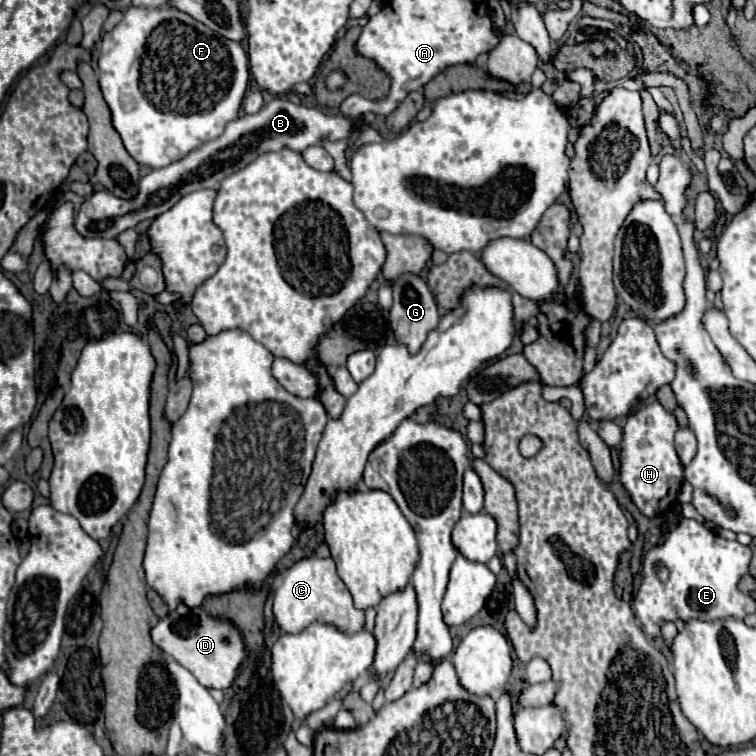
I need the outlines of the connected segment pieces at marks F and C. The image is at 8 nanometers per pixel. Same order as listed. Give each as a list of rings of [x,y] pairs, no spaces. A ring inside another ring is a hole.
[[[130,6],[124,12],[122,22],[116,24],[112,32],[102,36],[98,76],[102,94],[112,112],[112,124],[122,136],[126,150],[138,164],[162,168],[180,160],[200,144],[214,140],[224,132],[224,126],[230,120],[238,118],[250,80],[250,68],[242,44],[218,36],[214,30],[206,28],[206,24],[194,20],[186,12],[172,6],[160,10]],[[188,78],[200,78],[200,86],[196,86],[198,90],[190,86],[192,82],[186,82]]]
[[[302,558],[290,568],[279,572],[271,588],[274,594],[274,616],[282,632],[298,634],[316,620],[334,624],[346,632],[358,632],[364,626],[364,610],[354,608],[354,600],[338,576],[332,558]]]

